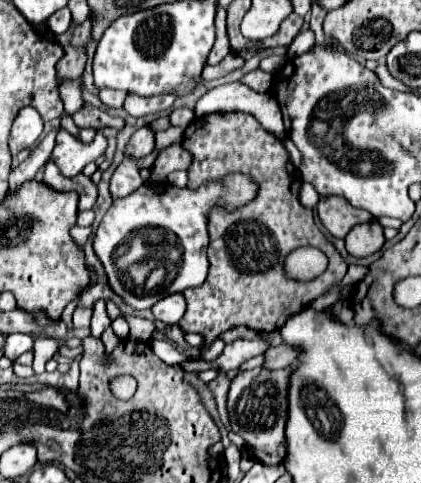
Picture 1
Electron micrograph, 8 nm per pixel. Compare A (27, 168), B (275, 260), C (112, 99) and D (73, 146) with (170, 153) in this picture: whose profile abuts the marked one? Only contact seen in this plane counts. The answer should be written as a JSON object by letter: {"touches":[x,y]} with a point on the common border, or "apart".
{"A":"apart","B":{"touches":[189,152]},"C":"apart","D":"apart"}

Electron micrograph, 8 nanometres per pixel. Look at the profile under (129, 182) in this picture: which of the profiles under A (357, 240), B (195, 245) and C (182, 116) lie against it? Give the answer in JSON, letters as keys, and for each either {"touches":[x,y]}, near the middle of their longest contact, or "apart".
{"A":"apart","B":{"touches":[130,192]},"C":"apart"}

